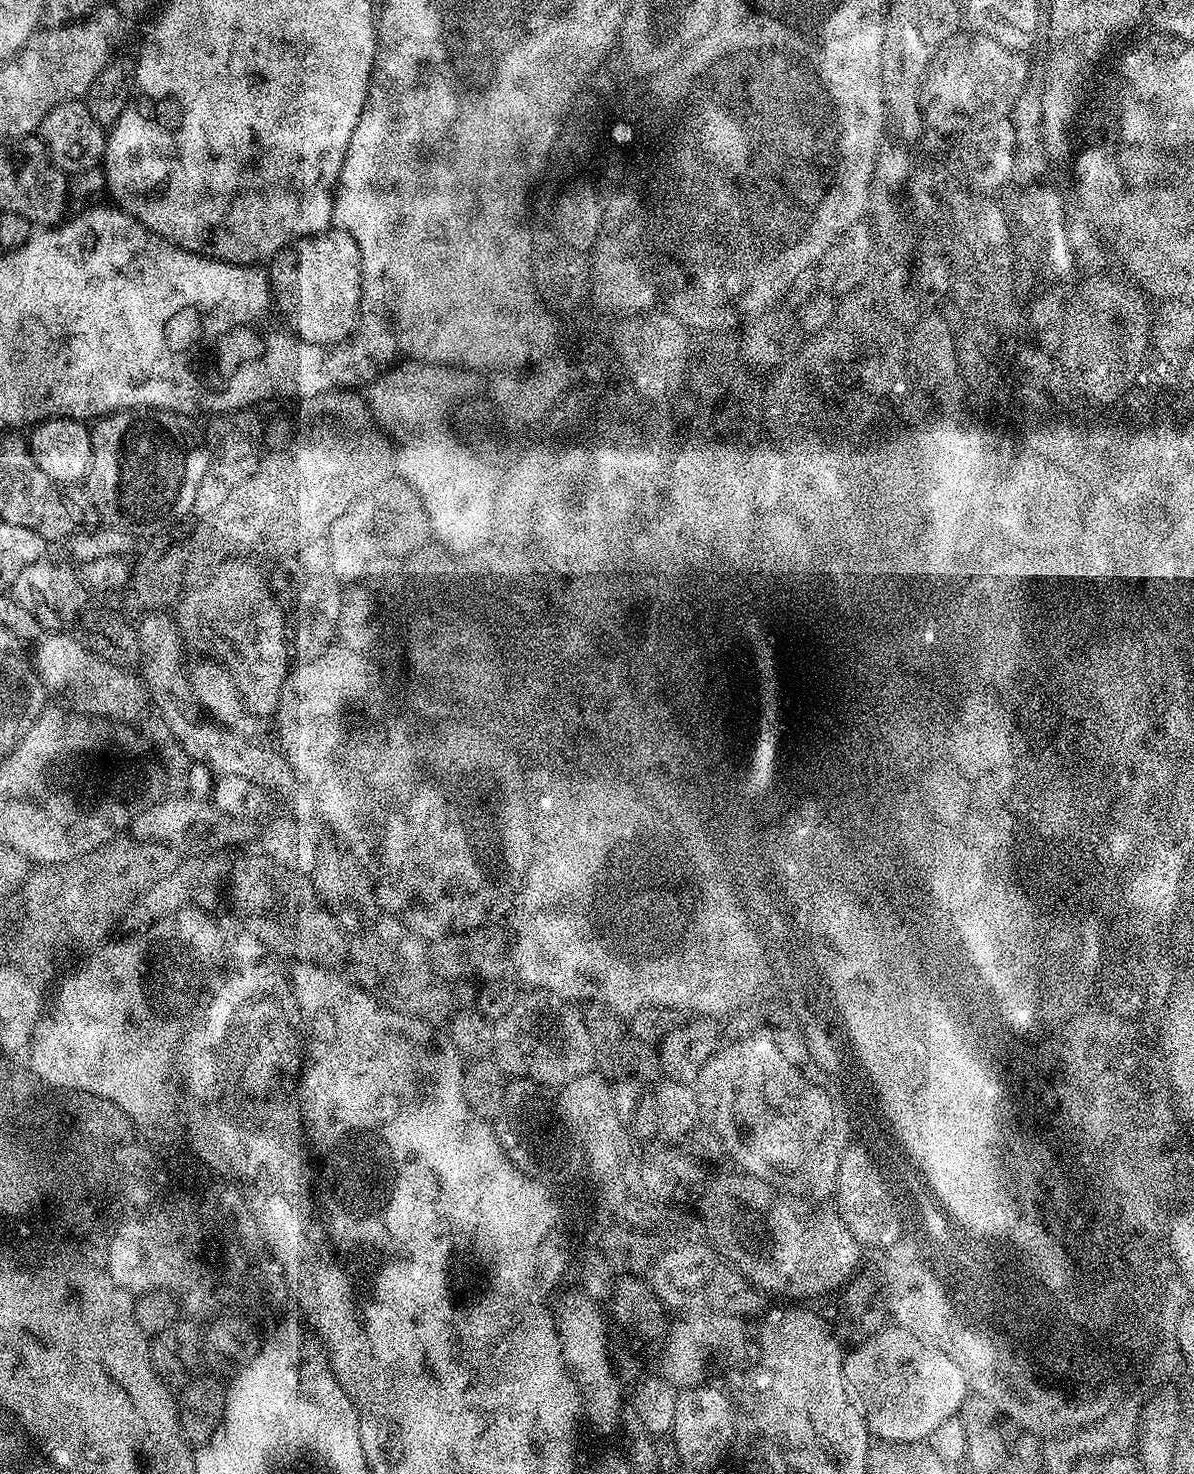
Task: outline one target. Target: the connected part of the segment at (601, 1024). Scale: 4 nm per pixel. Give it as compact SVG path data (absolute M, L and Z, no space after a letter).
M587 1005L583 1009L586 1026L590 1026L590 1038L594 1038L595 1071L606 1074L617 1082L624 1079L637 1079L649 1086L659 1086L668 1076L662 1062L659 1040L651 1040L638 1034L636 1025L629 1017L618 1014L610 1006Z

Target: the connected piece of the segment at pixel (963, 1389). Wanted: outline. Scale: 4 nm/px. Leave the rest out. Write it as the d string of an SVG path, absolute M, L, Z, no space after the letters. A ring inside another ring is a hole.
M892 1322L882 1330L882 1334L878 1334L878 1338L855 1353L856 1361L853 1359L850 1364L851 1379L871 1415L877 1437L885 1440L932 1440L947 1420L961 1415L969 1407L968 1399L973 1399L974 1393L965 1368L943 1354L932 1356L932 1350L934 1352L932 1341Z

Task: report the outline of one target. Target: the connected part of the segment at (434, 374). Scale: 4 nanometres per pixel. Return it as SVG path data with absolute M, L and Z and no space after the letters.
M407 356L394 366L382 370L378 378L363 385L362 391L370 410L377 420L385 425L397 424L408 428L408 445L403 445L398 456L400 475L409 479L420 491L429 512L433 539L445 543L459 556L479 553L494 534L494 498L497 490L497 475L493 474L489 464L467 441L458 438L444 421L444 407L450 398L463 392L478 392L484 386L485 369L479 364L466 364L457 360L431 360Z

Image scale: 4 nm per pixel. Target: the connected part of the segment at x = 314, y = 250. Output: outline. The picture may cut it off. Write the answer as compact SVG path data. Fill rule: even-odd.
M330 226L295 240L275 254L268 273L273 311L283 327L307 344L323 346L346 338L361 298L361 251L348 231Z

